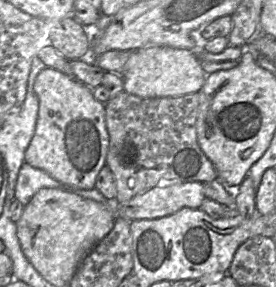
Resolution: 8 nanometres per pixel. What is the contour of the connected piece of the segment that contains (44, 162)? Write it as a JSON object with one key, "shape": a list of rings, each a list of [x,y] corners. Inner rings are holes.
{"shape":[[[50,67],[40,71],[33,89],[38,98],[38,114],[24,162],[45,171],[64,185],[94,188],[98,173],[106,166],[108,152],[105,104],[95,100],[91,88]]]}

